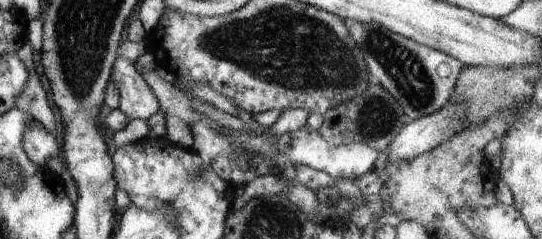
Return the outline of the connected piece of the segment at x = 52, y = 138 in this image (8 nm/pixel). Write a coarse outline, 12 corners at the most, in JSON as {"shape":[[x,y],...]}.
{"shape":[[38,118],[24,131],[23,149],[44,169],[62,142]]}

